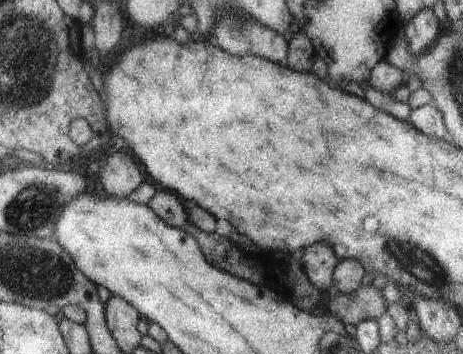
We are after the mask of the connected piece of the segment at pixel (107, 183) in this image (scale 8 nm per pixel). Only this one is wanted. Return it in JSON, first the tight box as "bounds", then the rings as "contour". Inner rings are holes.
{"bounds":[98,153,144,198],"contour":[[[112,153],[106,161],[105,168],[100,169],[98,175],[106,193],[121,198],[132,194],[144,181],[142,171],[126,153]]]}

